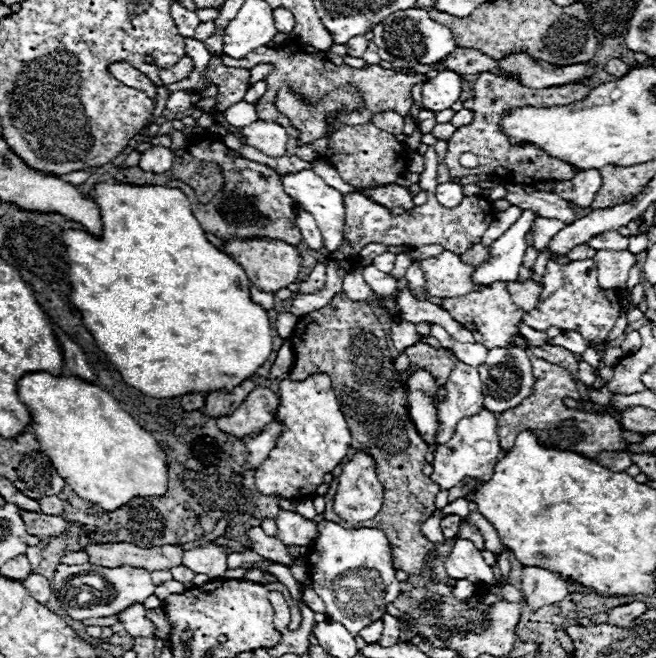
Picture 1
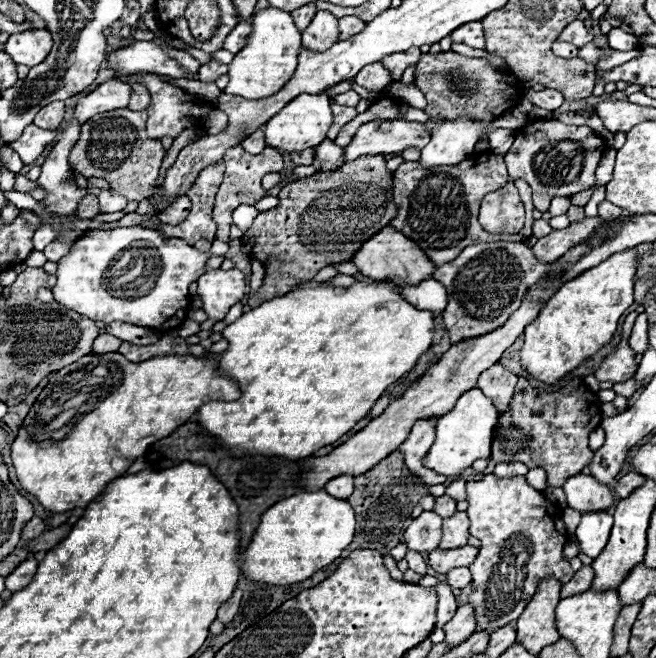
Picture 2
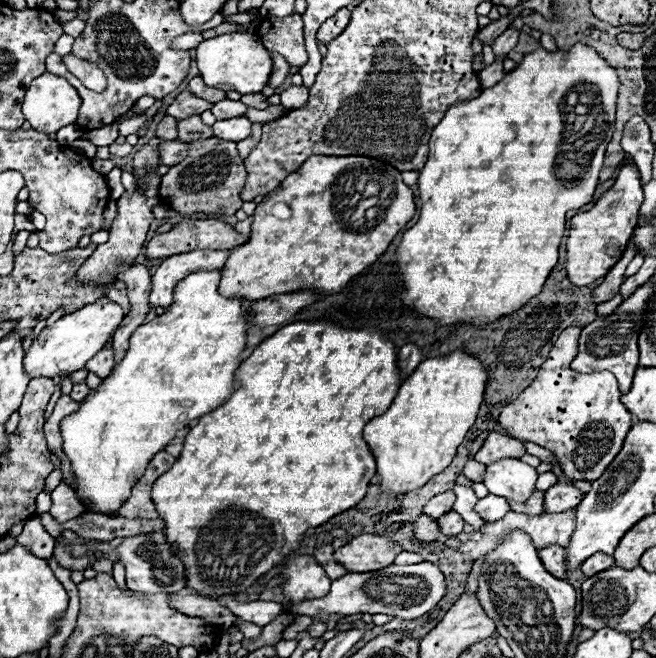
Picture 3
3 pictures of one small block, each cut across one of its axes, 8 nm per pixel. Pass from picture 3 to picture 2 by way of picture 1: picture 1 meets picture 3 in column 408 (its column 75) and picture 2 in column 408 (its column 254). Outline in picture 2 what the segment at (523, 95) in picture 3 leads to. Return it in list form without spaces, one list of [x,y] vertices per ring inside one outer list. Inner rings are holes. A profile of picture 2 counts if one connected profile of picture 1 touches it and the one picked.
[[[356,282],[350,288],[332,288],[332,286],[318,286],[318,288],[296,288],[284,296],[272,298],[258,308],[244,312],[236,322],[224,328],[224,338],[228,340],[228,348],[218,358],[218,372],[220,376],[228,376],[240,384],[242,398],[234,402],[208,402],[198,408],[198,424],[216,438],[216,446],[226,448],[232,456],[254,456],[256,452],[264,456],[282,456],[286,460],[302,460],[316,450],[320,450],[326,444],[336,442],[340,436],[344,436],[356,422],[360,422],[376,404],[376,400],[384,394],[384,390],[394,384],[398,378],[402,378],[406,372],[410,372],[418,358],[430,348],[432,344],[432,332],[434,332],[434,314],[426,310],[416,310],[412,304],[402,300],[394,290],[394,284],[378,282],[374,286],[364,286],[362,282]]]

